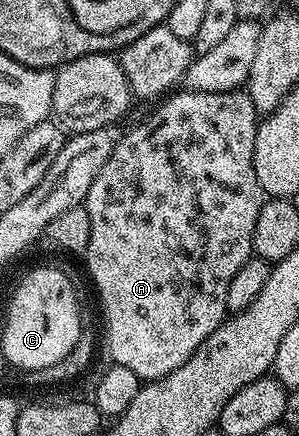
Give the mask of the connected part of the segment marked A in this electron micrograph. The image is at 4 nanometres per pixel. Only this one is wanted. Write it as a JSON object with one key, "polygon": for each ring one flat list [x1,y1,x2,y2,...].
{"polygon":[[180,89,169,94,160,105,153,115,146,116,137,127,132,127,125,135,119,136,114,153,110,153,106,165,102,165,98,177,94,177,94,185,90,185,90,193,86,193,82,204,90,213,86,275,89,280,92,278,92,283,100,294,98,307,102,312,102,332,110,345,113,364,126,365,126,369,131,369,141,381,161,379,174,373,174,369,183,365,196,352,198,345,202,345,202,341,206,341,206,337,210,337,210,333,214,333,214,329,224,323,229,314,226,291,234,281,234,273,242,269,246,260,253,258,254,225,258,225,258,213,266,202,262,185,258,185,258,177,254,173,254,137,258,112,254,101,250,101,247,90,200,92]]}

